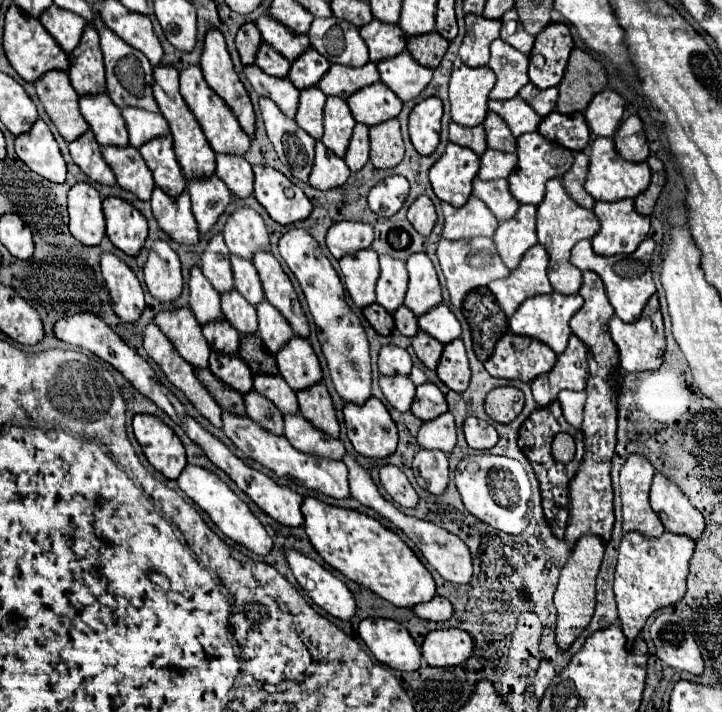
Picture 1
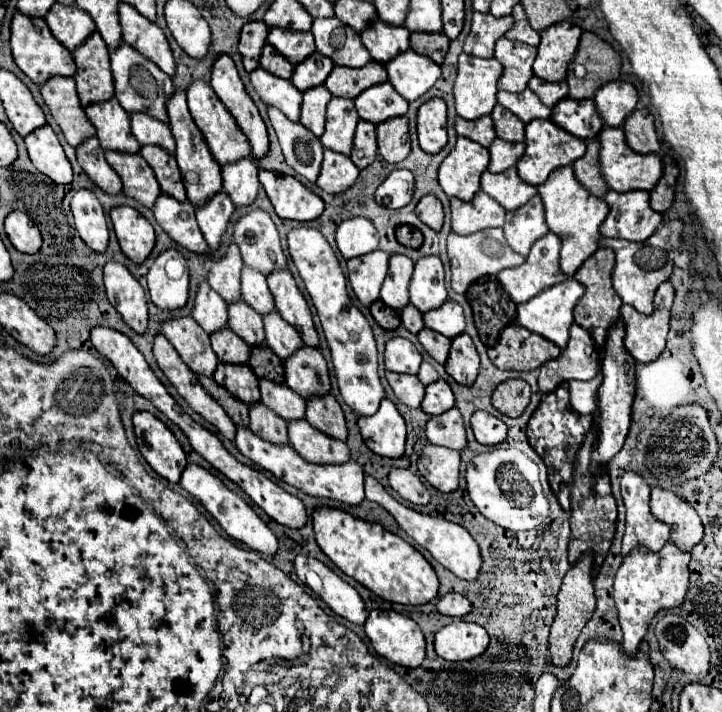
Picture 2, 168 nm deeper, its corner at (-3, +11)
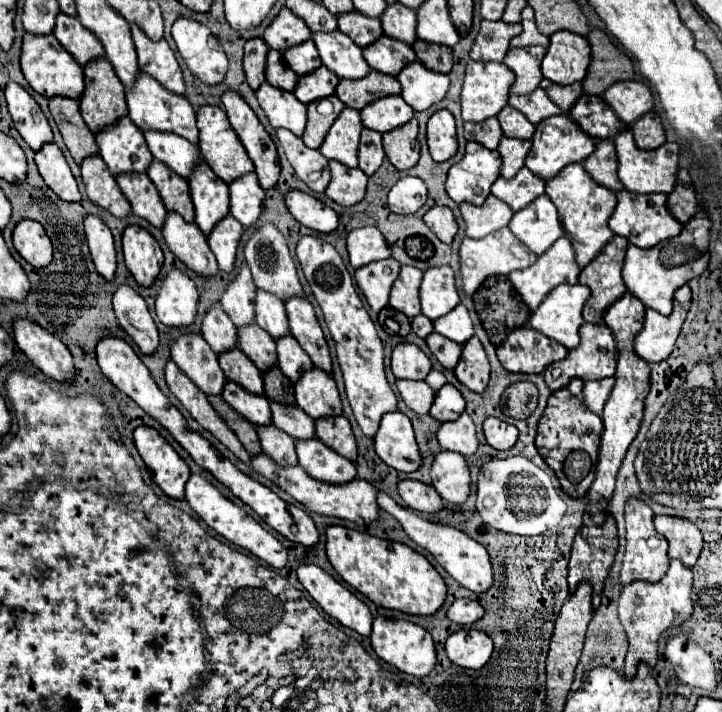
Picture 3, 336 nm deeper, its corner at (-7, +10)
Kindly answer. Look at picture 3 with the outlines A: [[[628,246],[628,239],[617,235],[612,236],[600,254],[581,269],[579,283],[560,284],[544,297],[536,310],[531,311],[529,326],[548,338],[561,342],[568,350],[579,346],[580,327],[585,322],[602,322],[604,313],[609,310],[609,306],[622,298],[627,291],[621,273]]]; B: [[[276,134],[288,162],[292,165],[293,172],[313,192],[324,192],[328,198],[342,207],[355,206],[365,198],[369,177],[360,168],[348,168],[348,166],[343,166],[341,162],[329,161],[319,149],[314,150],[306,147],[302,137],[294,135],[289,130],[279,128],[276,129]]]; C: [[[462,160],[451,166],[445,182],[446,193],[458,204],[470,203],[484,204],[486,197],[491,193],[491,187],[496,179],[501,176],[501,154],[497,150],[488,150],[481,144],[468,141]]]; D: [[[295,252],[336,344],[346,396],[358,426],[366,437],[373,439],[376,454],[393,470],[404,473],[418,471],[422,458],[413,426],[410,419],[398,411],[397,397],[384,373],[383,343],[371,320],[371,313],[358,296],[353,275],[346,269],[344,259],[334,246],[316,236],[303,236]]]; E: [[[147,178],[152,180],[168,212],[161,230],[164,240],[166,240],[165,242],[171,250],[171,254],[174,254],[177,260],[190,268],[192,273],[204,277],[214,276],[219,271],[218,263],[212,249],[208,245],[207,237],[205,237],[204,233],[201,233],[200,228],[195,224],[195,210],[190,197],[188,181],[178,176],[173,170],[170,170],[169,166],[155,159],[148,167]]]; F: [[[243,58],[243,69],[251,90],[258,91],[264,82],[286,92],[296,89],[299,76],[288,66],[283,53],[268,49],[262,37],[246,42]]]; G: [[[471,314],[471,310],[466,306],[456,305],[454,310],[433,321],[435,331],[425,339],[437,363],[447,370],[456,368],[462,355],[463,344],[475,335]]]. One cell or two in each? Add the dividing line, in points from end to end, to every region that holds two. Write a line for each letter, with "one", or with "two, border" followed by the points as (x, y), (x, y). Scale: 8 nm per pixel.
A: two, border (578, 283), (584, 284), (590, 291), (582, 309), (582, 316), (585, 321)
B: two, border (329, 161), (330, 181), (325, 187), (325, 192)
C: one
D: two, border (397, 411), (389, 411), (381, 419), (373, 439)
E: two, border (168, 212), (175, 211), (186, 221), (194, 223)
F: two, border (269, 49), (266, 54), (264, 69), (266, 81)
G: two, border (435, 331), (449, 339), (462, 345)

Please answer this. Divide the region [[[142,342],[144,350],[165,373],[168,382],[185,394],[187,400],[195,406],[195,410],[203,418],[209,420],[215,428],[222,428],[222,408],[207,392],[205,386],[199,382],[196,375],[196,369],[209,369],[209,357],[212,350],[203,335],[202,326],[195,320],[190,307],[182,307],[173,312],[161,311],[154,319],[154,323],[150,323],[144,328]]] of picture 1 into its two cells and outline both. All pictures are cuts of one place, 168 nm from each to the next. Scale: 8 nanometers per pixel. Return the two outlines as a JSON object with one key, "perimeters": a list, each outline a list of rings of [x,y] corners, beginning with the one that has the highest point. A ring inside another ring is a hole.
{"perimeters":[[[[190,307],[173,312],[161,311],[154,319],[154,324],[173,344],[182,360],[186,360],[193,369],[209,369],[212,350]]],[[[150,323],[147,327],[144,328],[144,337],[142,338],[143,347],[145,348],[148,356],[161,368],[165,376],[167,376],[168,382],[173,384],[177,390],[183,392],[187,397],[187,400],[195,406],[195,410],[203,416],[203,418],[209,420],[215,428],[222,428],[222,408],[219,404],[215,402],[213,396],[207,392],[205,386],[199,382],[196,369],[193,369],[189,363],[186,363],[186,360],[182,360],[179,357],[179,352],[175,350],[173,344],[170,344],[169,339],[166,339],[166,336],[163,335],[163,332],[159,330],[159,327],[154,323]]]]}

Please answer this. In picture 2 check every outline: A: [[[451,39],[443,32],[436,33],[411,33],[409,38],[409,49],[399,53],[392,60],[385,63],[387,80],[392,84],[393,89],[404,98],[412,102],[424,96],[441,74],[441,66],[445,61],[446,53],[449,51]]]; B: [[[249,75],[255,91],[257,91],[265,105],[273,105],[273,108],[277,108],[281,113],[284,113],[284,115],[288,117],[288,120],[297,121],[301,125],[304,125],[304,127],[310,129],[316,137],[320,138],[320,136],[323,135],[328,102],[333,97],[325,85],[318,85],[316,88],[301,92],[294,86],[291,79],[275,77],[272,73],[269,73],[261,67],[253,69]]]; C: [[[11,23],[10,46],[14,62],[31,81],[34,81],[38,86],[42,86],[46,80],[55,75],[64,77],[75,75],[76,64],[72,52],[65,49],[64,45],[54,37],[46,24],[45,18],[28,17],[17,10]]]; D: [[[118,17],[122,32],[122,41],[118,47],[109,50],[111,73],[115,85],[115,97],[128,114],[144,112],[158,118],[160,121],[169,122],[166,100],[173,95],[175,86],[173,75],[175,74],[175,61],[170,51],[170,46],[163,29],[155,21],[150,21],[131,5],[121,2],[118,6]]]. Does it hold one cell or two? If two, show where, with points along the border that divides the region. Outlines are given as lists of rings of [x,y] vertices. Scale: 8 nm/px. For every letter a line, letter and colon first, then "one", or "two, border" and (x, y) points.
A: two, border (409, 49), (411, 48), (424, 54), (440, 66)
B: two, border (303, 92), (300, 107), (299, 121)
C: one
D: two, border (122, 40), (153, 61), (170, 77)

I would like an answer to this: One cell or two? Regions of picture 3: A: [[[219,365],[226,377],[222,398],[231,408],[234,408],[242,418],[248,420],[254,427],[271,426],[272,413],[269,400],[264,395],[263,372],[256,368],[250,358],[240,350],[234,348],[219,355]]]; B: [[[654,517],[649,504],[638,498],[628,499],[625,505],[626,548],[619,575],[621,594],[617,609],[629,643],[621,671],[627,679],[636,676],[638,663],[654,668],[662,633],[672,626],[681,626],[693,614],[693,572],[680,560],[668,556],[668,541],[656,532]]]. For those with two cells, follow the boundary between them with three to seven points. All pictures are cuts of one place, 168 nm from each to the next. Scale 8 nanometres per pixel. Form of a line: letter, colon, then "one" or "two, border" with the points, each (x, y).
A: two, border (226, 381), (233, 381), (250, 393), (262, 395)
B: two, border (671, 559), (667, 570), (657, 581), (637, 580), (621, 587)

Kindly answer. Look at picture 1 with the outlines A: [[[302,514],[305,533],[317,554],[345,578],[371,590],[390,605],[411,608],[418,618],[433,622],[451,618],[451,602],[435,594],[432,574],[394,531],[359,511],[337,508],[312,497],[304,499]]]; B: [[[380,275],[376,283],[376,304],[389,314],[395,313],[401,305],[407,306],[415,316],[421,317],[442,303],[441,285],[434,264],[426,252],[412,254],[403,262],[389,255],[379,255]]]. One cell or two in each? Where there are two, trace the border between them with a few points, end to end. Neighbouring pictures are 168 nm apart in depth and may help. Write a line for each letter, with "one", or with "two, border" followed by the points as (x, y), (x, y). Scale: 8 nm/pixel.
A: two, border (436, 595), (431, 600), (418, 603), (412, 609)
B: two, border (406, 262), (408, 281), (403, 299), (404, 304)

